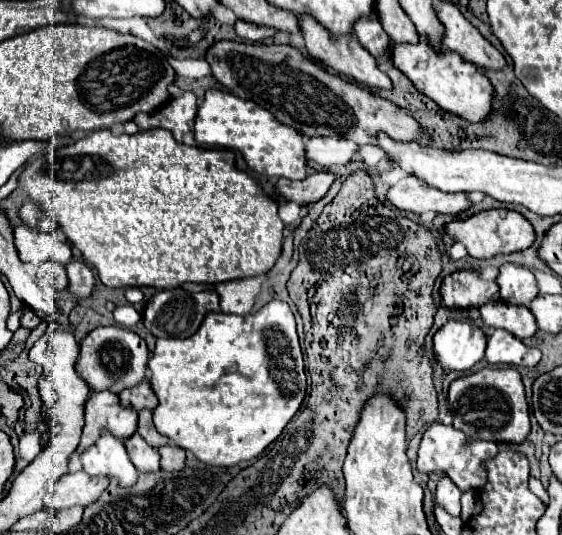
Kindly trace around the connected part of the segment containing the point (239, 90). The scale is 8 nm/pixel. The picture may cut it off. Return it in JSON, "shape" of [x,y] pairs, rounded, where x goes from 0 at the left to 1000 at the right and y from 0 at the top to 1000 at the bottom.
{"shape":[[[415,75],[383,79],[365,112],[379,142],[418,179],[450,187],[479,206],[500,232],[525,239],[539,254],[603,254],[635,269],[671,269],[671,247],[689,247],[703,262],[746,262],[763,269],[763,254],[742,228],[699,191],[664,179],[653,164],[582,138],[518,86],[468,86]]]}

